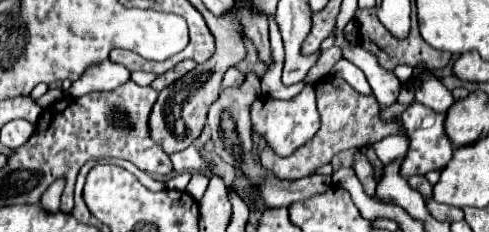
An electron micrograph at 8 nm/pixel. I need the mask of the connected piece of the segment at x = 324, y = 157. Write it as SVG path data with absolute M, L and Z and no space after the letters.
M328 74L326 78L314 84L314 90L316 90L316 108L320 112L320 132L316 132L316 136L312 136L312 140L308 140L308 144L304 144L304 148L296 150L292 156L286 158L276 156L272 154L270 148L264 148L260 152L262 166L274 170L278 178L296 180L296 178L312 176L320 166L330 164L332 156L336 156L338 152L368 146L390 134L400 132L400 126L396 122L380 118L380 106L374 96L362 96L344 78L336 78L334 74Z

